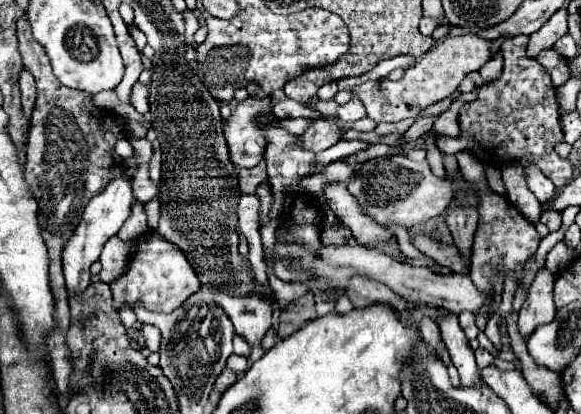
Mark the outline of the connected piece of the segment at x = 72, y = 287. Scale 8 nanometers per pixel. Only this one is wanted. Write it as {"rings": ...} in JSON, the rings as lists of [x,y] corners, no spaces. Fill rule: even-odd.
{"rings":[[[123,176],[109,182],[109,186],[101,194],[89,200],[81,216],[81,224],[77,226],[77,232],[73,232],[73,236],[69,238],[69,244],[65,244],[65,252],[63,252],[63,276],[65,276],[65,288],[69,296],[73,296],[73,292],[83,292],[85,286],[91,284],[89,268],[93,262],[99,260],[105,242],[119,232],[119,228],[131,214],[131,204],[133,204],[131,182],[125,180]]]}

